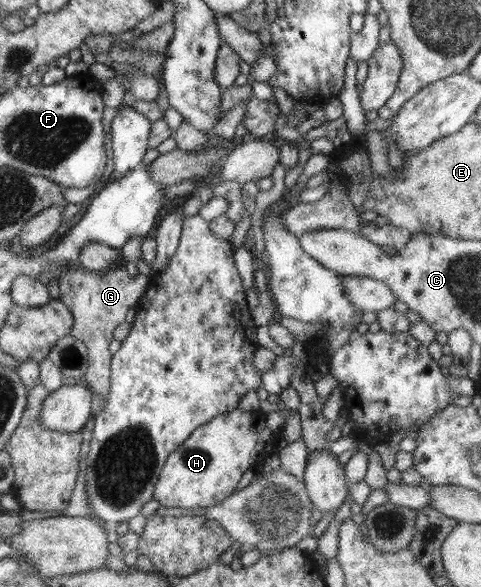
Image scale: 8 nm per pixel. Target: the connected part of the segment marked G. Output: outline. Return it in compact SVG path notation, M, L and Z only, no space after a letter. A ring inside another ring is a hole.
M81 266L62 271L57 278L60 284L59 299L70 309L73 316L71 335L81 340L88 349L87 369L83 378L90 384L88 386L91 391L97 392L107 401L113 357L108 345L113 340L112 332L125 321L128 309L134 308L144 296L146 288L150 286L150 278L148 280L148 276L142 276L142 282L138 284L138 280L131 278L123 268L96 272Z

